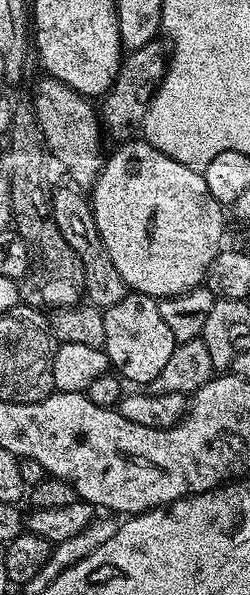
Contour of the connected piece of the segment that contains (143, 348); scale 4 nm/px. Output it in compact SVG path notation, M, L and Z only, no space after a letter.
M127 292L119 304L104 311L103 332L105 333L105 355L109 358L110 367L120 374L126 383L145 382L152 384L155 376L167 364L171 352L177 347L171 328L163 321L159 313L159 301L146 294Z

